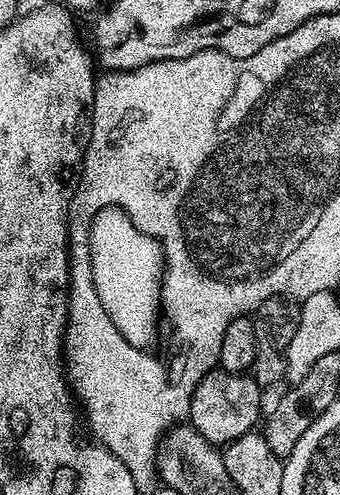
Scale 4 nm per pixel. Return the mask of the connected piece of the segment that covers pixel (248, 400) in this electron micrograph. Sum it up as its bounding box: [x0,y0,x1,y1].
[188,370,261,446]

